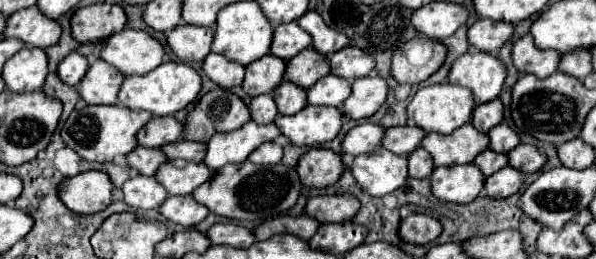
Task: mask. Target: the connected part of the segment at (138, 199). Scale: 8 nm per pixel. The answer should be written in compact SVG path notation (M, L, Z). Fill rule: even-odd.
M133 175L129 181L123 183L121 191L123 203L133 207L135 211L157 209L167 199L167 191L153 177L143 175Z

